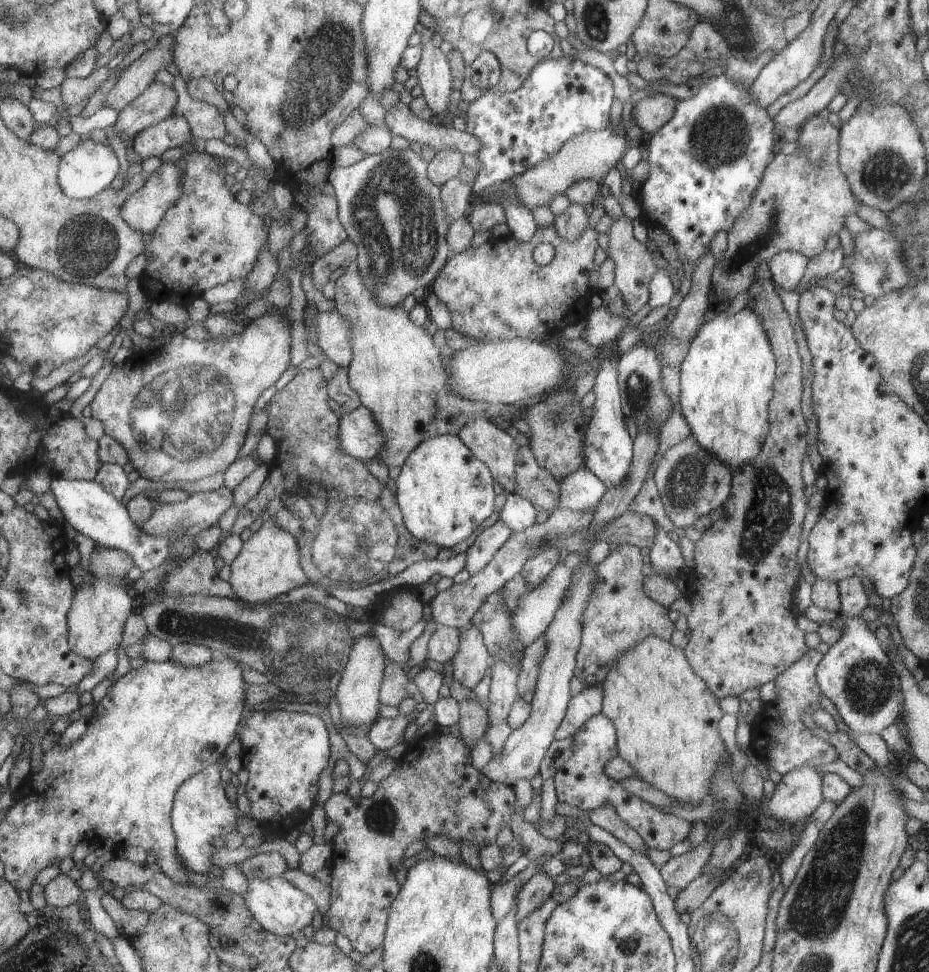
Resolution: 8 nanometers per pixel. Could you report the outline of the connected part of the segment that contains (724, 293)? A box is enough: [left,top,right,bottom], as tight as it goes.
[711,115,857,306]

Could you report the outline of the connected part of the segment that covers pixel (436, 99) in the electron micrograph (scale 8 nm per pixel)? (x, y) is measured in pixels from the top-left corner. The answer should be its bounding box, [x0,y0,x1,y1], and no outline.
[416,38,453,117]

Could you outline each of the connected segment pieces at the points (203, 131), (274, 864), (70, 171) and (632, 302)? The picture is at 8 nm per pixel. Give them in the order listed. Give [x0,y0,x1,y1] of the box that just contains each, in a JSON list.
[[169,76,226,140],[237,852,288,880],[57,139,120,199],[608,213,659,316]]

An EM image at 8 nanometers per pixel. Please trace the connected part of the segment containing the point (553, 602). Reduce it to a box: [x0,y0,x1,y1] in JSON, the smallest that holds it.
[511,564,572,647]

